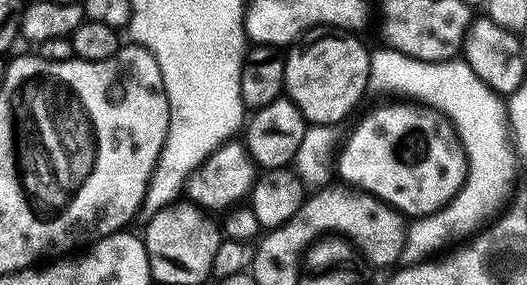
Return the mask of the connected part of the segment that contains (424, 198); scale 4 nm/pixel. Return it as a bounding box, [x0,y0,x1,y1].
[337,102,467,218]

